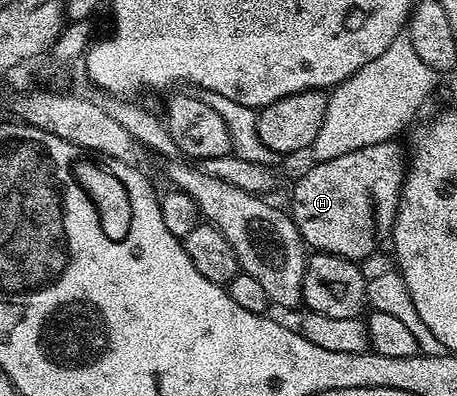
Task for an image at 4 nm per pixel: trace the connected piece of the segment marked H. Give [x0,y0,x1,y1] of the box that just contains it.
[289,140,405,261]

